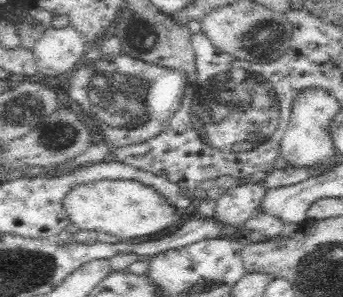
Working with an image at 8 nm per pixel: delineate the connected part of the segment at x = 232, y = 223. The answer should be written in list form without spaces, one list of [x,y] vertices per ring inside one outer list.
[[[262,181],[233,184],[225,194],[215,200],[214,220],[229,229],[235,229],[235,232],[239,231],[258,212],[267,191]]]

